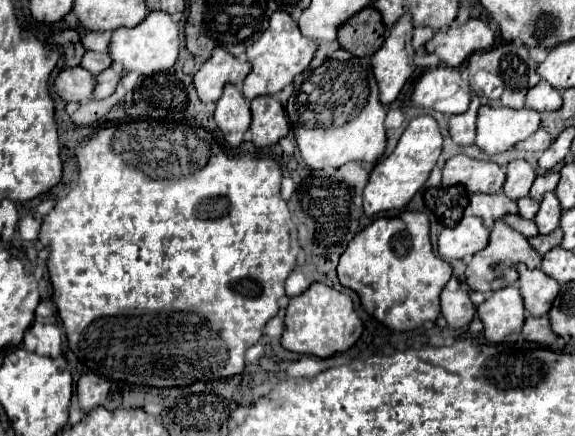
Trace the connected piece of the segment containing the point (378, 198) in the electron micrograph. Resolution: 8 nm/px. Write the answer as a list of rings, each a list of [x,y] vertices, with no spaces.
[[[420,115],[410,121],[406,131],[402,133],[396,149],[376,163],[376,167],[370,173],[370,181],[364,189],[364,213],[366,215],[378,215],[388,209],[400,209],[404,207],[416,191],[426,183],[432,167],[438,161],[438,155],[442,151],[442,133],[434,117]]]

